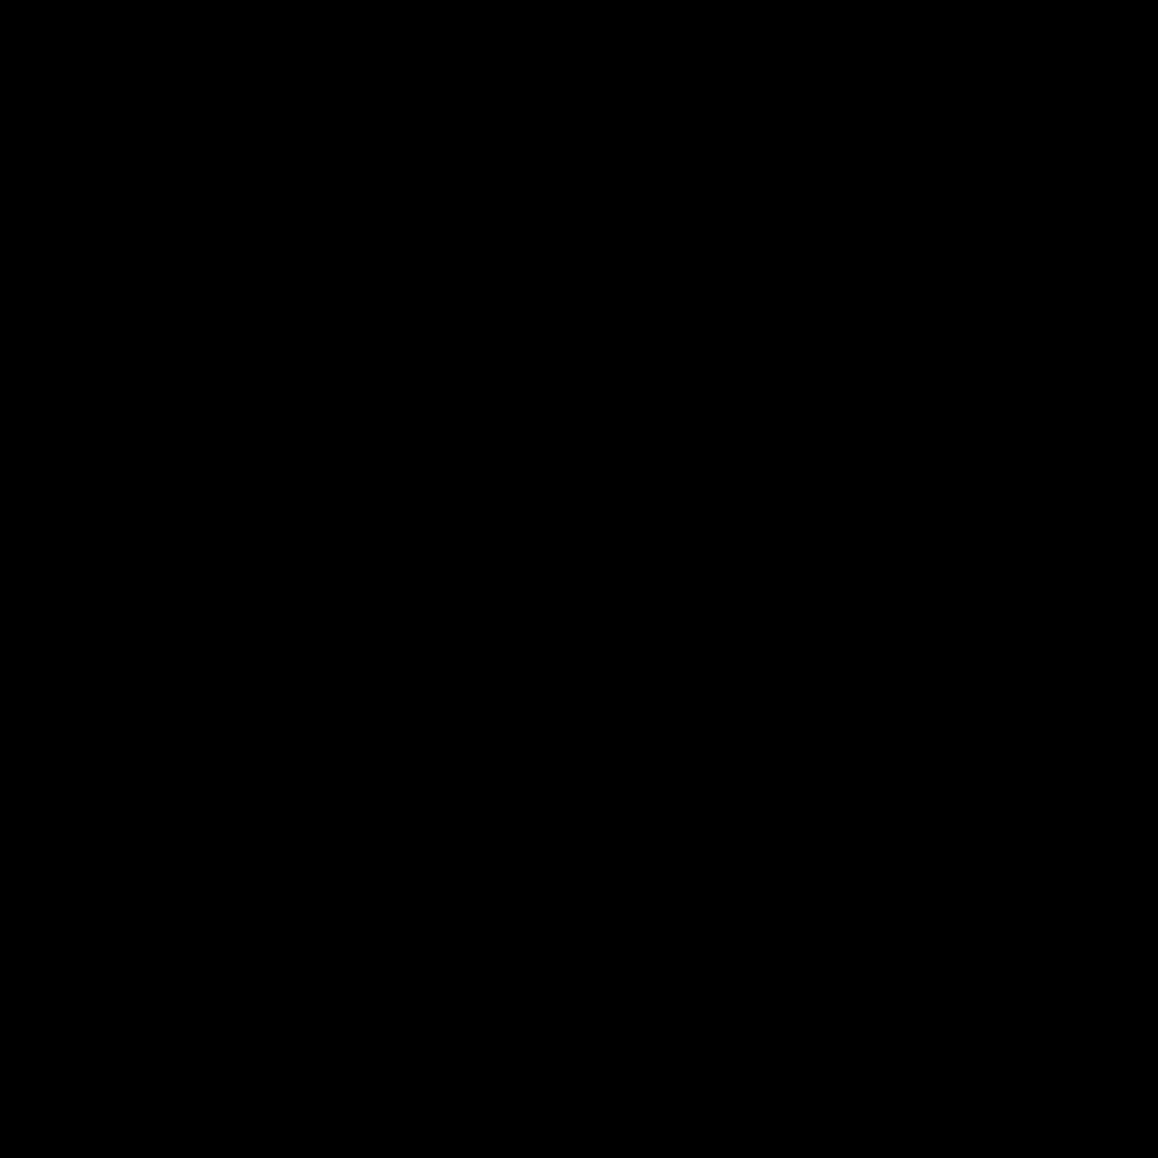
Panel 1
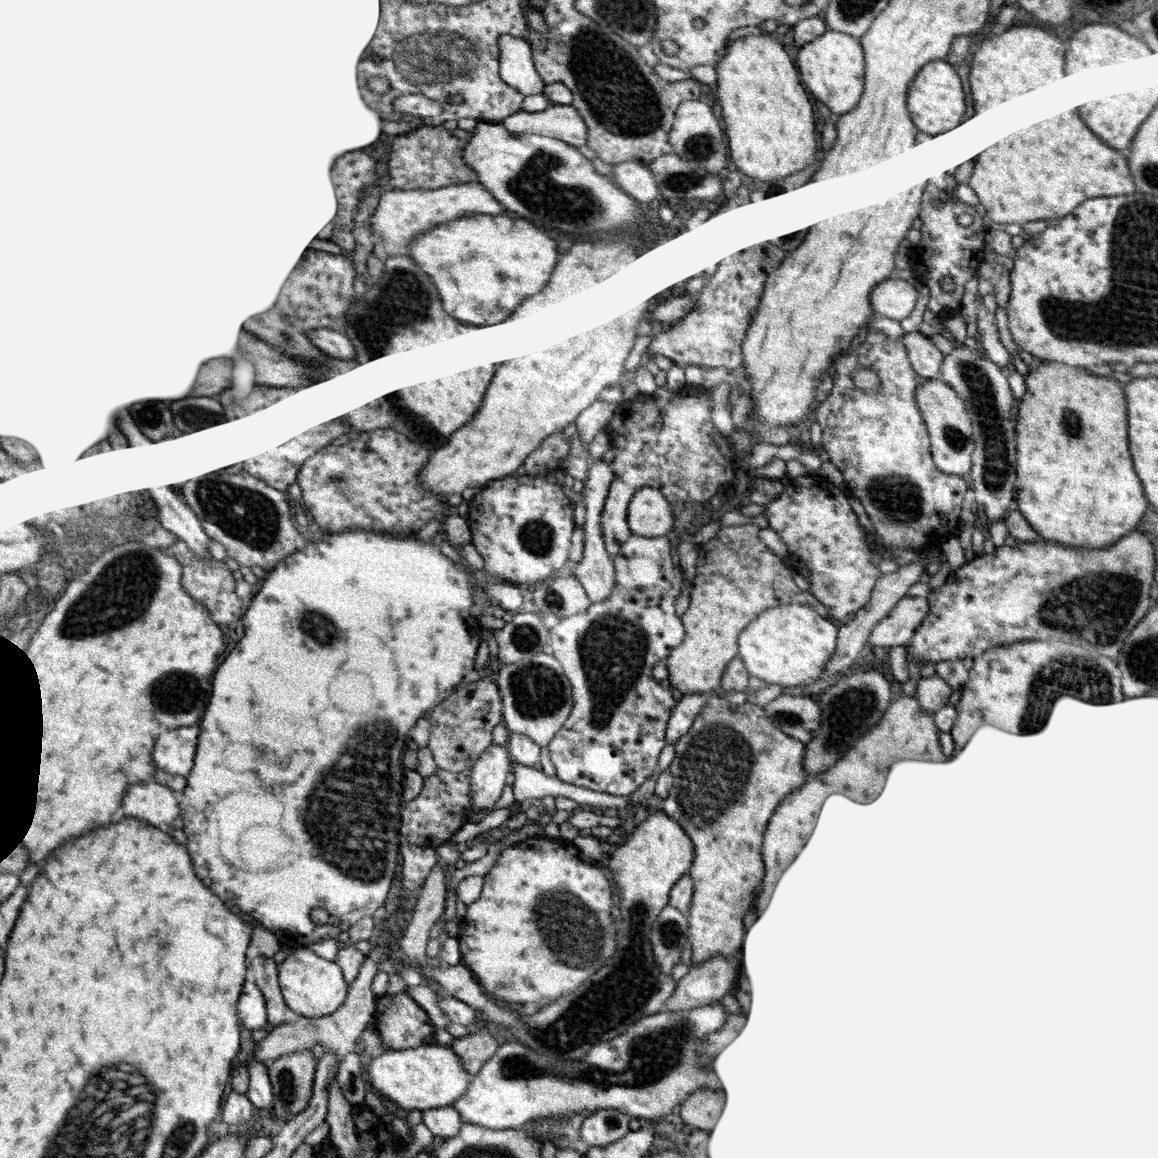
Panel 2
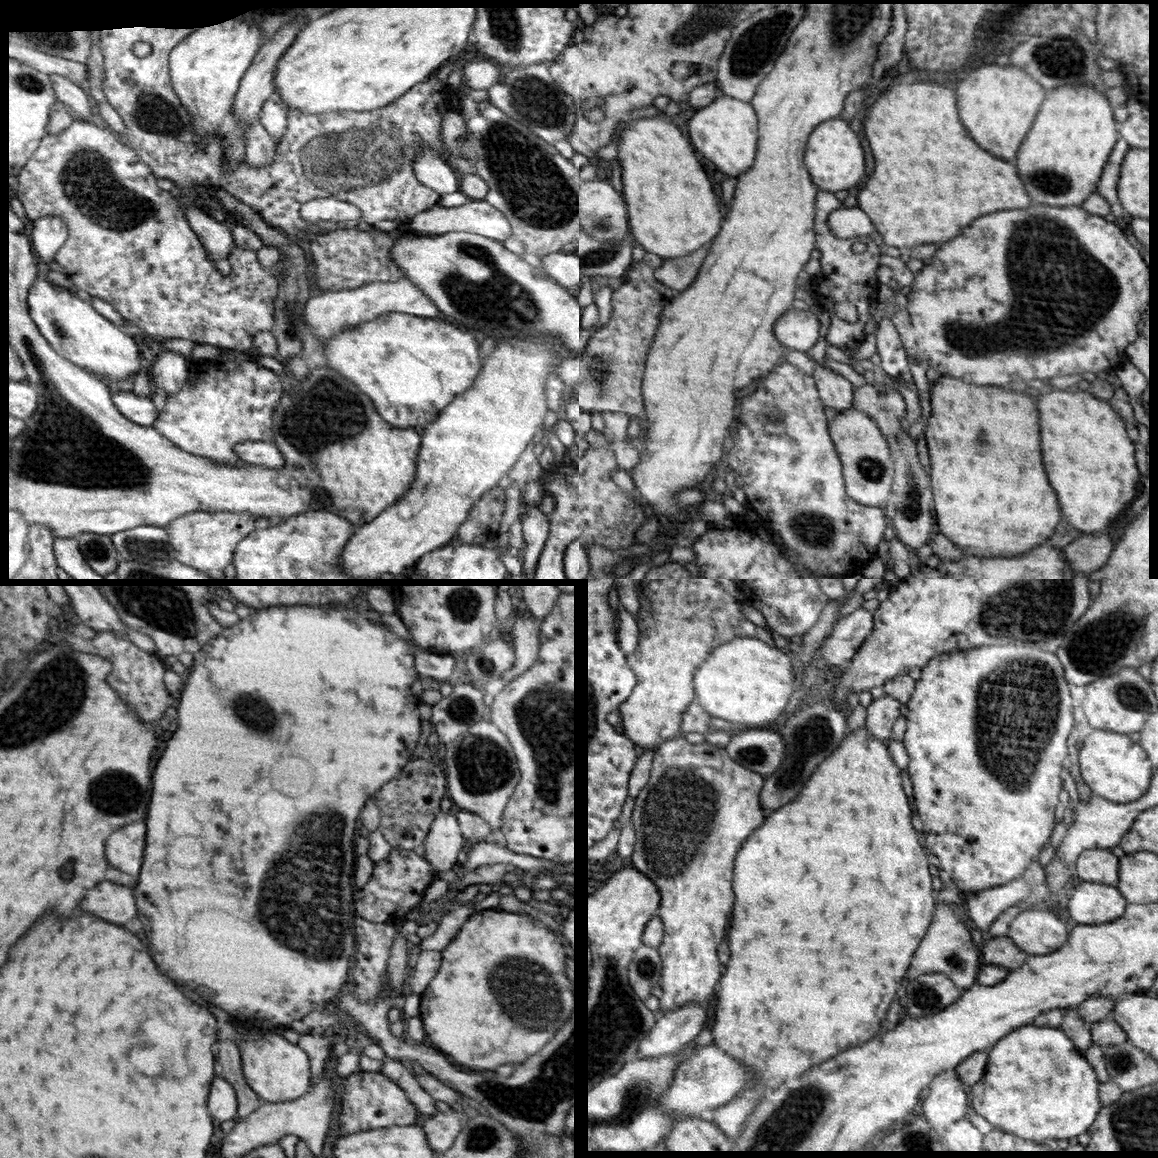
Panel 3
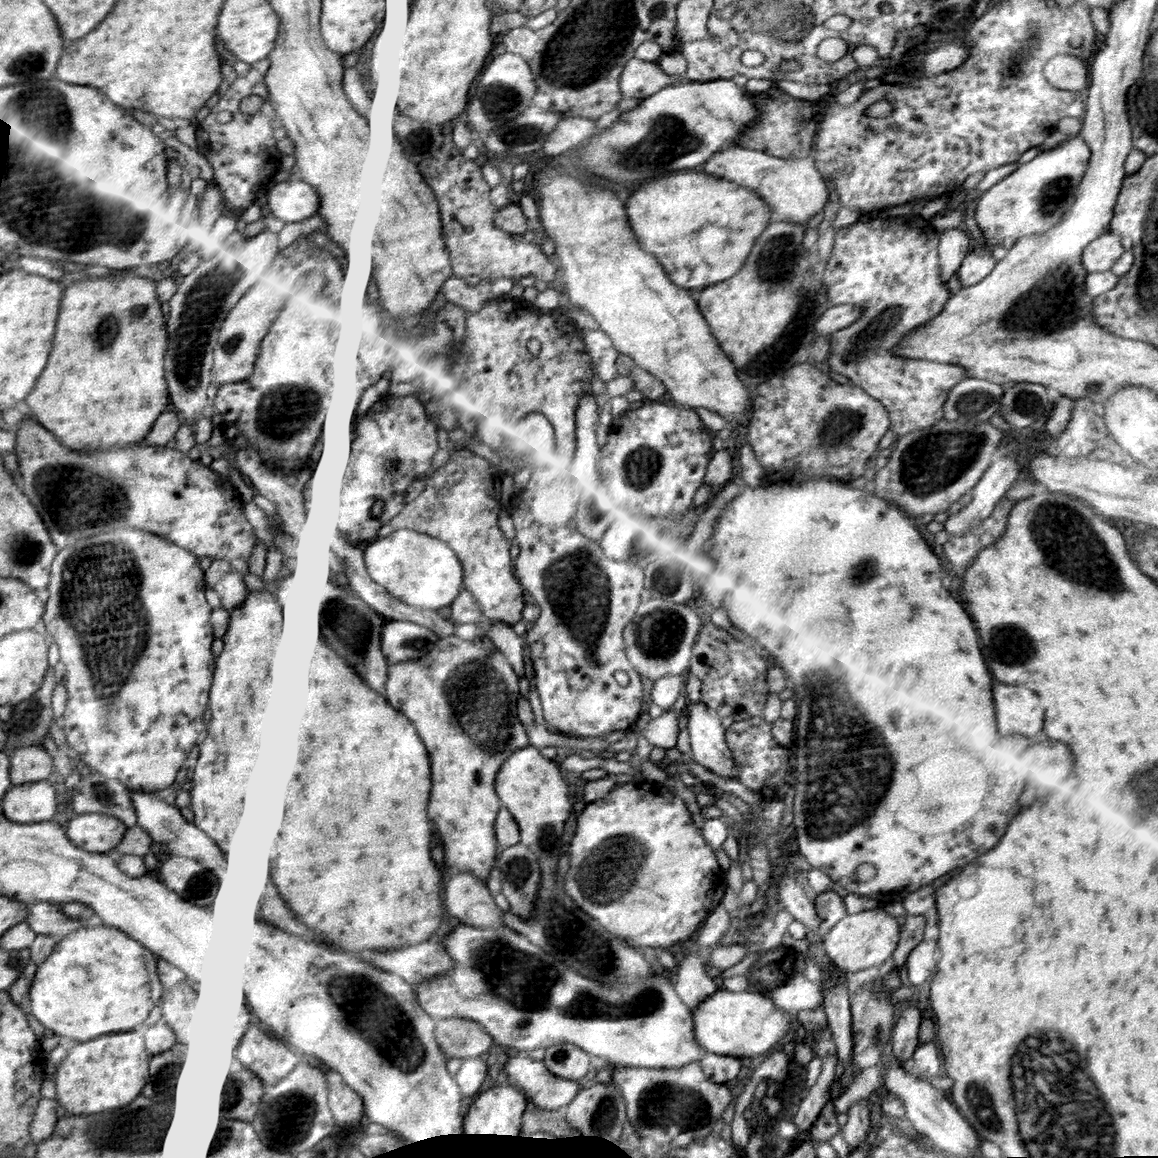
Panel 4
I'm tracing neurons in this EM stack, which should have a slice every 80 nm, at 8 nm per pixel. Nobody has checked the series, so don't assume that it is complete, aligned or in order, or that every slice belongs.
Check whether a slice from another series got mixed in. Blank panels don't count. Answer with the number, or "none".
none

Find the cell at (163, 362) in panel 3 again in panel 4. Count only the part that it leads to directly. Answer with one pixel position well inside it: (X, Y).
(955, 246)

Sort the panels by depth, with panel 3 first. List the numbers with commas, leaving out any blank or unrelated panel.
3, 2, 4

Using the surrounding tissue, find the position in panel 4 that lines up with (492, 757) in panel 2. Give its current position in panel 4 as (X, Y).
(698, 705)

